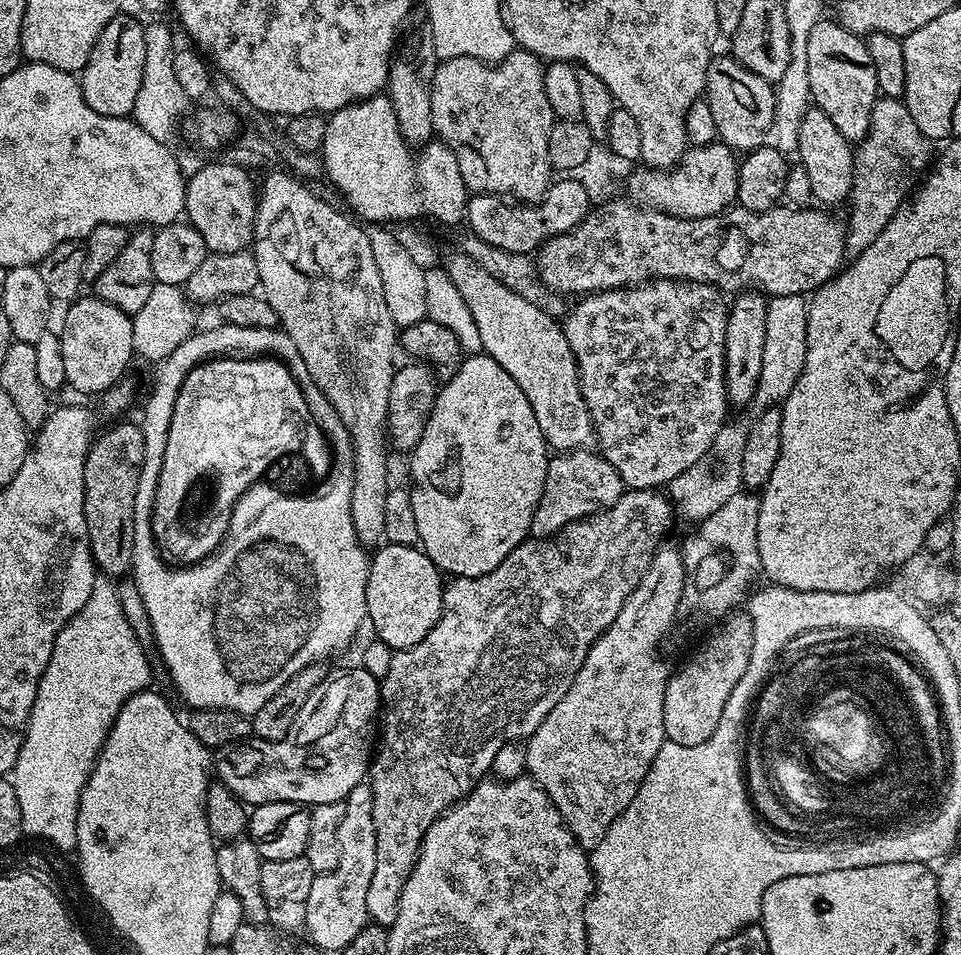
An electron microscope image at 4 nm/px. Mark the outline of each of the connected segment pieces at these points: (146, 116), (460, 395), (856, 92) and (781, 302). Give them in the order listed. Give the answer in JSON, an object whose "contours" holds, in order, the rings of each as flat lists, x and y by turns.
{"contours":[[[148,24,144,30,146,38,146,62,142,66,142,86,138,86,138,98,134,98,130,116,146,134,168,142,181,127,185,116,190,112,190,101,186,90,178,83,174,75,174,54,178,44,172,41,172,32,164,24]],[[472,354,461,363,460,369,437,391,436,405,426,422,426,430,422,430,422,442,418,442,414,453,416,459,416,488,410,491,410,502,414,506,414,519,418,525,419,547,433,560,441,573,449,577,459,578,461,576,481,576,490,574,494,566,506,558,518,547,523,540,529,539,532,530,532,519,534,510,538,506,538,498,542,498,542,486,546,482,546,470,550,459,550,449,542,438,542,430,538,430,538,421,534,419,534,410,530,410,530,402,526,402,526,394,518,387,518,382,494,362,486,354]],[[821,18,810,30,810,42,806,42,806,66,810,70,811,103,827,114,830,122,849,142,859,142,868,133,870,114,878,99,878,78,874,74,874,62,870,62,867,43,861,37,846,30,835,19]],[[780,295,771,297,768,301,766,316,766,341,762,350,762,371,759,375,758,390,754,398,737,415,737,418,753,420,767,409,781,405,784,398,796,384,805,366,806,326,808,325,808,305,804,296]]]}

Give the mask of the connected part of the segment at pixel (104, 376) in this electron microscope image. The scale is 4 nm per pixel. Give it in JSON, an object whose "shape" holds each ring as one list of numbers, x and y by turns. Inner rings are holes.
{"shape":[[84,294,67,305,64,325,58,328,62,359,66,369,67,387,81,392,84,396,103,394,114,385,121,383,128,363,134,359,131,326,133,317,110,306,94,294]]}

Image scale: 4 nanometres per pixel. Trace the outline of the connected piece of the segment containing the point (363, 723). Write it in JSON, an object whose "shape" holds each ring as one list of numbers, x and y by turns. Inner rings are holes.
{"shape":[[362,666,333,671,316,687,314,694,306,698,306,706,298,710,294,726,281,740,258,740,249,738,231,745,232,793,245,805,269,804,270,802,294,802,311,806,326,802,344,801,354,786,365,783,374,755,374,737,378,732,378,713,381,711,381,681]]}

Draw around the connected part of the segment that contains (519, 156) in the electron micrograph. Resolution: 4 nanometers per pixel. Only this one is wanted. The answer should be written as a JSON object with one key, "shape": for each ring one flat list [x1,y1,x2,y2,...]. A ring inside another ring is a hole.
{"shape":[[513,50,504,60,495,62,485,62,478,58,463,56,462,58,450,58,440,60,434,70,432,79,432,89,430,90,430,114,432,115,432,130,438,137,439,143,445,144,458,158,458,170,462,170,462,178,466,182,469,193,483,194,485,196,498,196,501,198,511,198,516,202,525,204,535,204,548,193,548,185,553,183,554,169,550,166,548,155,546,154,546,142,550,134,550,126,554,119,550,110,550,102,546,102,546,92,544,90,544,70,545,65,539,56,533,52,523,50]]}

